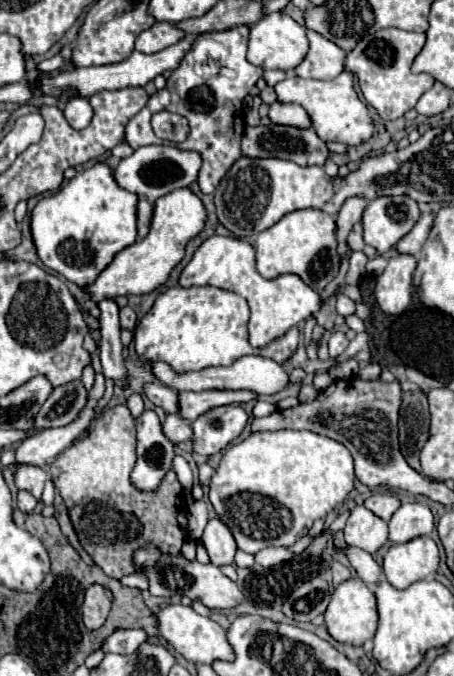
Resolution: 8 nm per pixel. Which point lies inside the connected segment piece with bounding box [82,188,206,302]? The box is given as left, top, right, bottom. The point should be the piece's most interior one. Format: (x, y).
(178, 216)

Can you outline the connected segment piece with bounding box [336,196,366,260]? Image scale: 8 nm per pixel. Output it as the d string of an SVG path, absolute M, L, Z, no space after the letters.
M356 196L356 198L348 198L342 206L342 210L338 212L336 216L336 242L338 242L338 252L340 252L340 260L346 258L348 254L348 244L346 244L346 238L348 238L348 232L352 230L352 226L356 222L360 222L362 218L362 212L364 212L364 206L366 206L366 200Z

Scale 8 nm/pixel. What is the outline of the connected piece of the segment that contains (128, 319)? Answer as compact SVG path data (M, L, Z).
M130 306L120 308L120 326L128 328L128 330L134 330L134 326L136 326L136 314L134 314L134 310Z

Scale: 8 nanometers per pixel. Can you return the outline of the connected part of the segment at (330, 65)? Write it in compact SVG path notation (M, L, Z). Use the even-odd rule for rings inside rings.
M308 30L310 50L302 64L294 70L300 78L316 78L316 80L332 80L340 72L344 72L346 52L338 48L334 42L326 40L318 32Z

